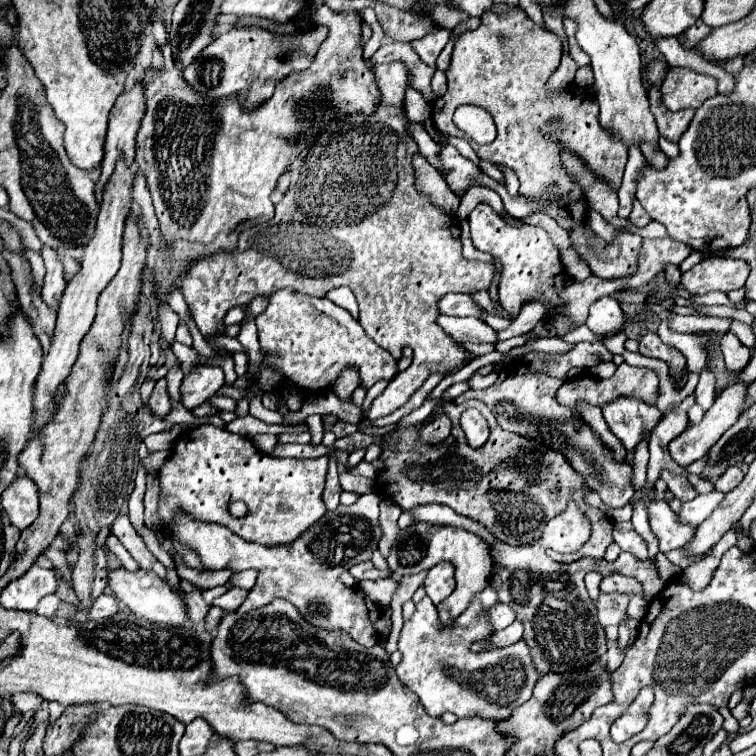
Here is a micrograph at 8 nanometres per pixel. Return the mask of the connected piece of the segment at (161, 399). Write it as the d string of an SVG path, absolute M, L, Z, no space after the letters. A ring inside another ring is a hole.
M162 378L158 382L156 382L156 388L154 388L152 398L150 398L150 408L152 408L152 412L154 412L156 418L164 418L170 412L170 396L168 396L166 380ZM158 382L160 382L160 386L158 386Z

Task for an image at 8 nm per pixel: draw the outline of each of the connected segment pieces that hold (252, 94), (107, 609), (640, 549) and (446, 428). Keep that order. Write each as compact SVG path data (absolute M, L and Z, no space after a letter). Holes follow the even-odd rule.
M319 26L314 31L304 32L298 31L290 36L274 36L262 28L232 28L224 34L220 34L214 42L210 42L204 52L200 52L200 56L196 56L196 60L184 68L180 72L180 76L200 94L204 94L206 98L214 100L214 98L226 98L226 96L240 96L244 102L248 104L260 104L264 100L272 98L272 92L276 88L276 84L280 80L284 80L284 76L292 74L292 72L302 72L304 68L308 68L315 56L318 47L328 36L328 28ZM288 54L290 58L280 60L280 56Z
M100 596L92 608L86 612L90 620L96 620L96 618L108 618L108 616L114 616L118 612L118 604L116 604L116 598L114 596Z
M616 522L614 524L614 542L626 550L632 552L636 558L646 560L646 542L640 538L640 534L632 528L632 522Z
M438 408L438 410L434 410L432 422L422 426L420 438L426 440L426 442L442 442L442 440L446 440L450 436L450 428L452 428L450 418Z

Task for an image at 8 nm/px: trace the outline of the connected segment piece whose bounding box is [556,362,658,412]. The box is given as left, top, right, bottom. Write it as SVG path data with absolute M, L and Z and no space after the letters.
M622 362L616 370L616 374L608 380L600 380L600 378L590 378L590 376L582 376L582 378L574 378L574 380L566 380L558 392L556 392L556 398L560 404L572 408L576 412L576 402L578 400L584 400L592 406L604 406L606 402L610 400L616 400L620 396L636 396L648 404L656 404L656 396L658 396L658 376L648 370L648 368L634 368L634 366L628 366L626 362Z

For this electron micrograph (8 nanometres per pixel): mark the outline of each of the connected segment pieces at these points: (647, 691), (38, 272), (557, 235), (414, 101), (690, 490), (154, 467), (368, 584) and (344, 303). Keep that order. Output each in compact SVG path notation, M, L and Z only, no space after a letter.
M642 688L640 694L636 696L636 700L630 704L630 708L616 720L616 732L612 728L612 740L624 742L624 738L630 738L636 730L640 730L646 722L646 714L648 714L648 706L650 706L648 702L652 702L652 700L654 700L652 688Z
M27 249L26 257L30 262L32 275L34 276L34 286L41 290L44 285L44 276L46 274L44 261L40 255L30 249Z
M536 212L536 214L530 214L530 216L522 218L522 221L524 224L544 228L544 230L550 234L550 238L552 238L552 242L554 242L554 246L556 246L558 250L566 250L566 248L570 248L570 238L568 238L566 230L560 228L560 226L558 226L550 216Z
M412 86L408 88L406 92L406 102L404 102L404 108L406 108L406 114L412 122L418 122L424 126L424 122L430 118L432 114L432 106L422 98L420 92L416 92Z
M662 470L660 478L668 484L668 488L672 490L672 494L676 498L680 498L680 500L692 500L692 498L698 496L698 492L694 490L694 486L686 478L682 478L678 474L672 474L670 470Z
M140 442L138 445L138 456L140 460L143 461L146 471L148 467L155 473L159 471L164 462L168 459L168 456L171 454L171 451L148 452L146 445L143 442Z
M388 578L388 580L366 580L366 582L360 582L360 590L378 606L386 606L386 602L392 600L392 594L396 590L396 580L394 578Z
M339 287L332 289L326 294L326 297L334 304L347 310L355 319L358 319L358 304L350 288Z

